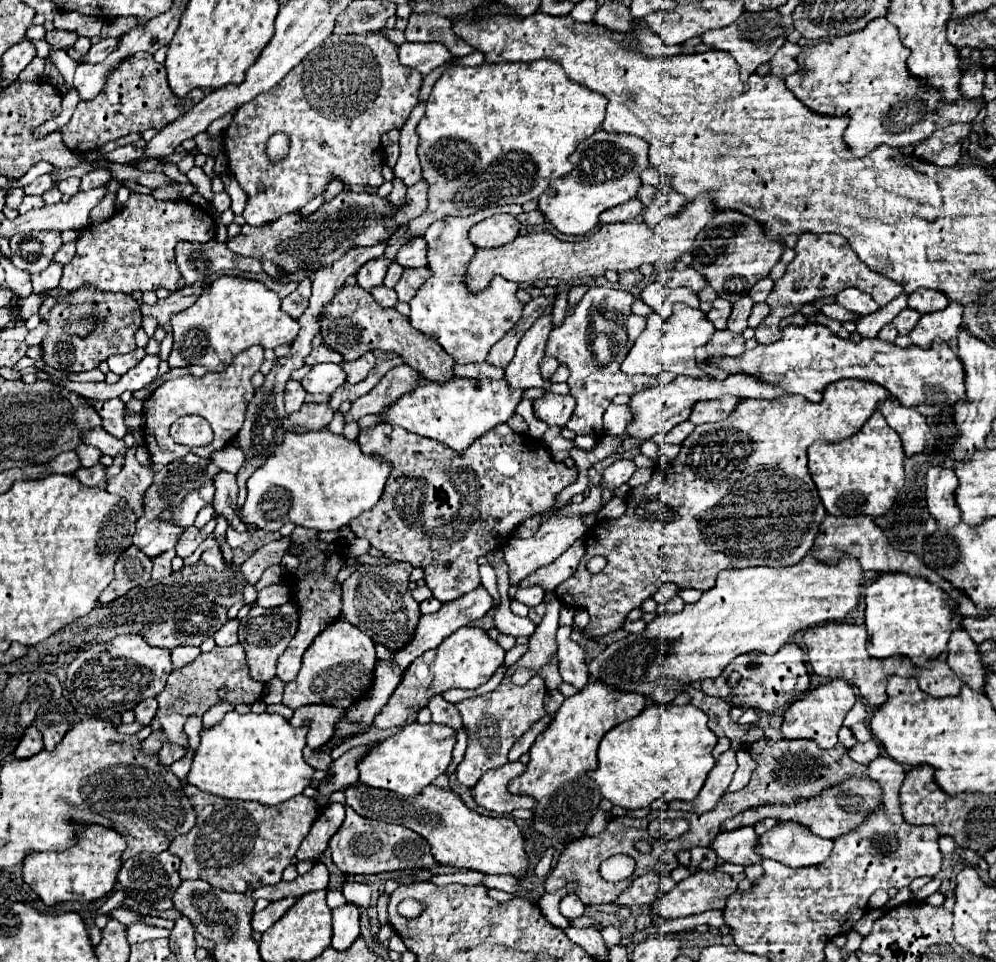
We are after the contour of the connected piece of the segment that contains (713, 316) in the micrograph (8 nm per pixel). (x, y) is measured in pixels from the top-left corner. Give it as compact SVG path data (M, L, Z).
M718 297L712 305L714 305L714 307L712 307L710 313L706 313L706 317L714 323L716 329L726 329L726 321L728 321L728 317L730 317L732 303L726 301L726 299L720 299L720 297Z

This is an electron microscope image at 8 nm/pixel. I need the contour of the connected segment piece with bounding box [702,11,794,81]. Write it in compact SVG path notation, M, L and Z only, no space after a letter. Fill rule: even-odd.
M744 11L742 17L738 17L738 21L730 23L728 27L704 33L702 43L708 45L708 47L714 47L714 49L728 51L736 59L736 63L740 65L740 79L746 81L756 71L756 67L760 63L766 63L766 61L770 61L774 57L774 53L786 41L784 35L788 37L792 31L794 31L792 17L780 17L776 11L762 11L762 13ZM756 25L760 25L760 29L756 29Z

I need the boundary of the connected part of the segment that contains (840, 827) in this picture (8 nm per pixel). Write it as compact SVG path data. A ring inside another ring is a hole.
M864 777L864 779L848 779L828 791L824 791L822 795L806 801L806 803L798 803L798 805L790 805L790 807L780 807L780 805L766 805L766 807L756 807L756 809L748 809L728 821L722 823L722 831L732 831L738 827L746 827L746 825L754 825L756 821L762 821L766 817L778 819L778 821L796 821L806 825L808 829L812 829L816 835L824 837L824 839L836 839L840 835L846 835L854 829L858 829L866 817L870 813L874 813L874 809L882 803L882 787Z

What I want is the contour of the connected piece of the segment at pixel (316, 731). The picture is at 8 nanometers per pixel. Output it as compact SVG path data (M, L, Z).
M304 705L294 711L290 725L308 725L308 747L314 751L324 749L336 735L336 725L344 719L344 709L332 705Z

